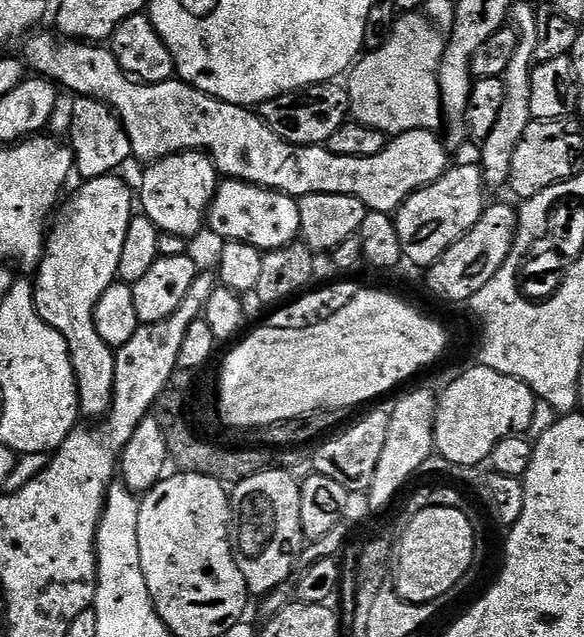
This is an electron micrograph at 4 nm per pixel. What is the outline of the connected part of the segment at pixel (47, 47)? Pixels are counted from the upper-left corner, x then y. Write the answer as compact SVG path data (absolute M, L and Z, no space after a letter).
M57 33L38 34L27 37L24 61L35 75L41 76L59 87L71 90L71 95L79 98L95 98L105 102L122 122L130 141L130 153L142 164L159 162L173 154L185 154L187 150L200 150L209 154L219 175L235 182L247 182L262 186L266 190L279 190L291 198L302 198L305 194L343 194L359 198L367 211L379 210L393 215L406 201L425 186L431 186L445 176L451 165L445 141L433 130L413 130L391 137L380 156L353 158L336 156L325 145L294 146L286 142L253 109L236 104L228 104L219 98L208 96L194 86L181 80L169 82L147 82L139 84L120 68L116 56L105 45L81 40L67 40Z

